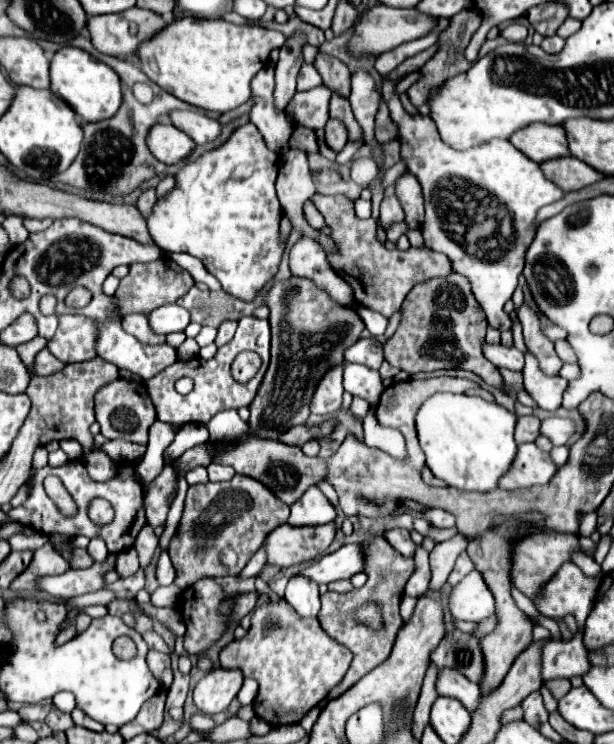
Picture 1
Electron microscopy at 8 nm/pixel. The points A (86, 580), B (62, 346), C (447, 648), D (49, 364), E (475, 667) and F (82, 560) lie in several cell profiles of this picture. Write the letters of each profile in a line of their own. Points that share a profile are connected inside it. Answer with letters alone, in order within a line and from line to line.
A
B
C E
D
F

